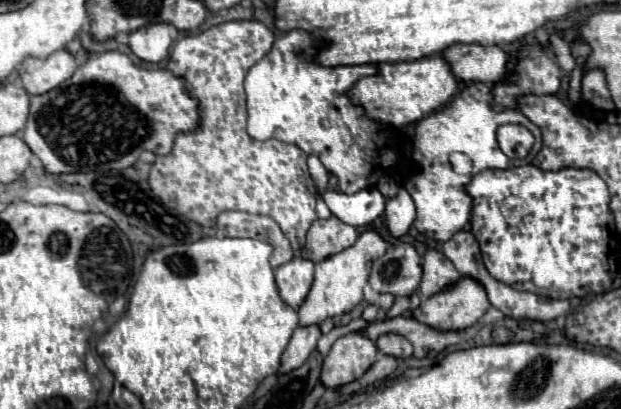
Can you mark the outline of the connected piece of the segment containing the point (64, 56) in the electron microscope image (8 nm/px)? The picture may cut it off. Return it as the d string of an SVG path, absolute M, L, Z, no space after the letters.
M57 50L45 60L25 58L19 70L19 78L23 82L23 88L35 96L63 84L75 72L75 68L75 58L67 50Z

